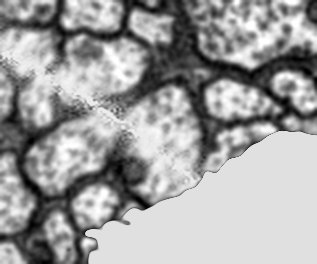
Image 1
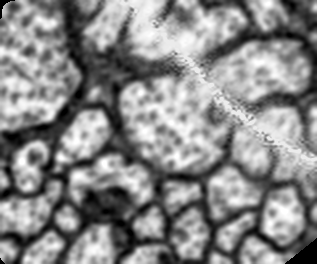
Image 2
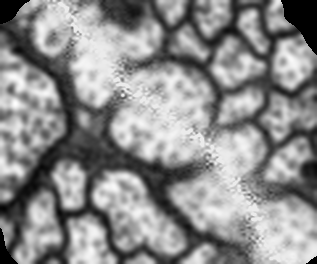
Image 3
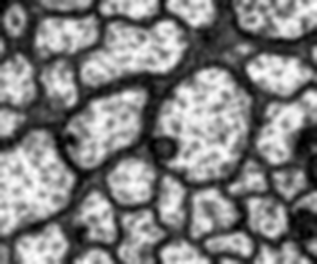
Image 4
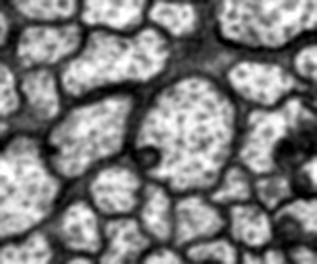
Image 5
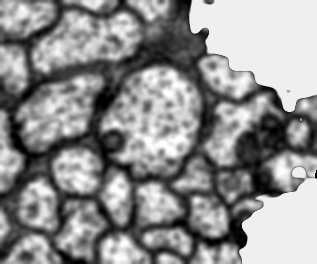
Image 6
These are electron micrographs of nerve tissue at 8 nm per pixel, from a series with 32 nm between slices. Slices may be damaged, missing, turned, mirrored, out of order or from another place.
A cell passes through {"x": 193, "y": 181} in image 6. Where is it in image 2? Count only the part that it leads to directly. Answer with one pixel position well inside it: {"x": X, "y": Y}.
{"x": 174, "y": 195}

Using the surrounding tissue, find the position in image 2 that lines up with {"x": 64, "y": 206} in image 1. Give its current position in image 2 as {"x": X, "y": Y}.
{"x": 304, "y": 106}

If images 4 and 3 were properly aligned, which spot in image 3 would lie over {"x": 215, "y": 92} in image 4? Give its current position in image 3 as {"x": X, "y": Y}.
{"x": 137, "y": 121}

